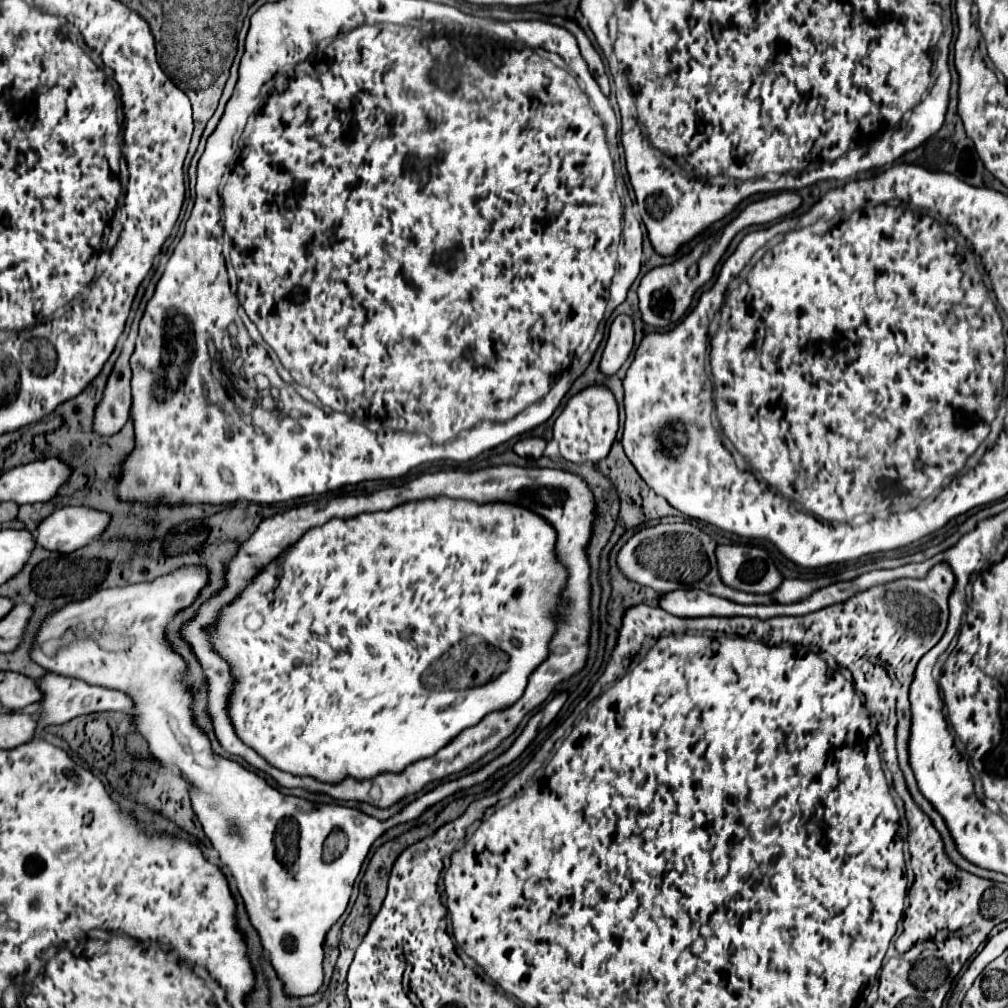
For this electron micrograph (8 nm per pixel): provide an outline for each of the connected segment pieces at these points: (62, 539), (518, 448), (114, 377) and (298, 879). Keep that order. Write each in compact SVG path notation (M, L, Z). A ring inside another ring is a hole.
M66 506L44 518L34 530L34 542L46 550L74 552L98 538L108 524L108 514L92 508Z
M522 438L514 444L514 452L524 458L540 458L544 452L546 440L542 438Z
M126 340L112 374L108 376L102 400L96 406L92 432L98 436L112 436L116 434L128 420L128 404L132 402L130 396L130 364L128 358L132 354L132 340Z
M192 564L152 582L100 590L84 600L66 604L44 618L30 654L46 672L128 692L136 702L132 714L138 720L138 732L146 738L150 752L176 766L188 782L192 810L212 846L220 852L220 860L230 868L238 892L244 898L250 922L258 930L262 946L270 954L272 966L284 982L286 994L314 994L322 984L324 936L346 910L352 884L372 842L390 826L418 818L428 806L444 800L456 790L484 782L500 766L518 758L534 740L538 730L554 720L568 694L556 692L551 702L541 706L540 712L530 718L514 744L498 758L458 780L438 784L428 794L408 802L388 820L376 820L358 808L340 804L322 804L320 812L314 802L282 794L262 776L246 770L236 760L216 756L210 748L208 734L196 726L192 716L194 694L186 686L186 672L176 672L166 626L174 614L196 602L206 584L208 568ZM164 656L168 666L164 664ZM336 826L346 832L348 848L338 860L324 862L322 842ZM256 902L260 902L260 908Z

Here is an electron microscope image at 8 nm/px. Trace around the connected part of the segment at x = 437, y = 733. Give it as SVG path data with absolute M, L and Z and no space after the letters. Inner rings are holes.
M452 498L412 502L398 506L392 512L372 512L350 520L330 520L320 528L308 530L304 538L300 538L300 542L282 556L282 578L264 568L264 572L258 574L258 578L240 594L240 598L222 610L220 624L212 632L216 648L230 660L236 676L228 708L236 734L272 766L300 776L314 776L324 782L340 782L344 776L364 780L384 770L400 772L408 764L436 754L436 750L446 746L460 730L474 726L480 722L480 718L484 718L484 714L498 710L498 706L510 706L516 698L520 698L528 674L532 674L532 670L548 656L548 642L554 634L554 614L566 578L566 570L556 562L554 544L554 528L530 510L520 506L504 506L500 502L452 502ZM472 634L480 638L458 644L462 638ZM484 672L492 676L486 684L480 684Z

